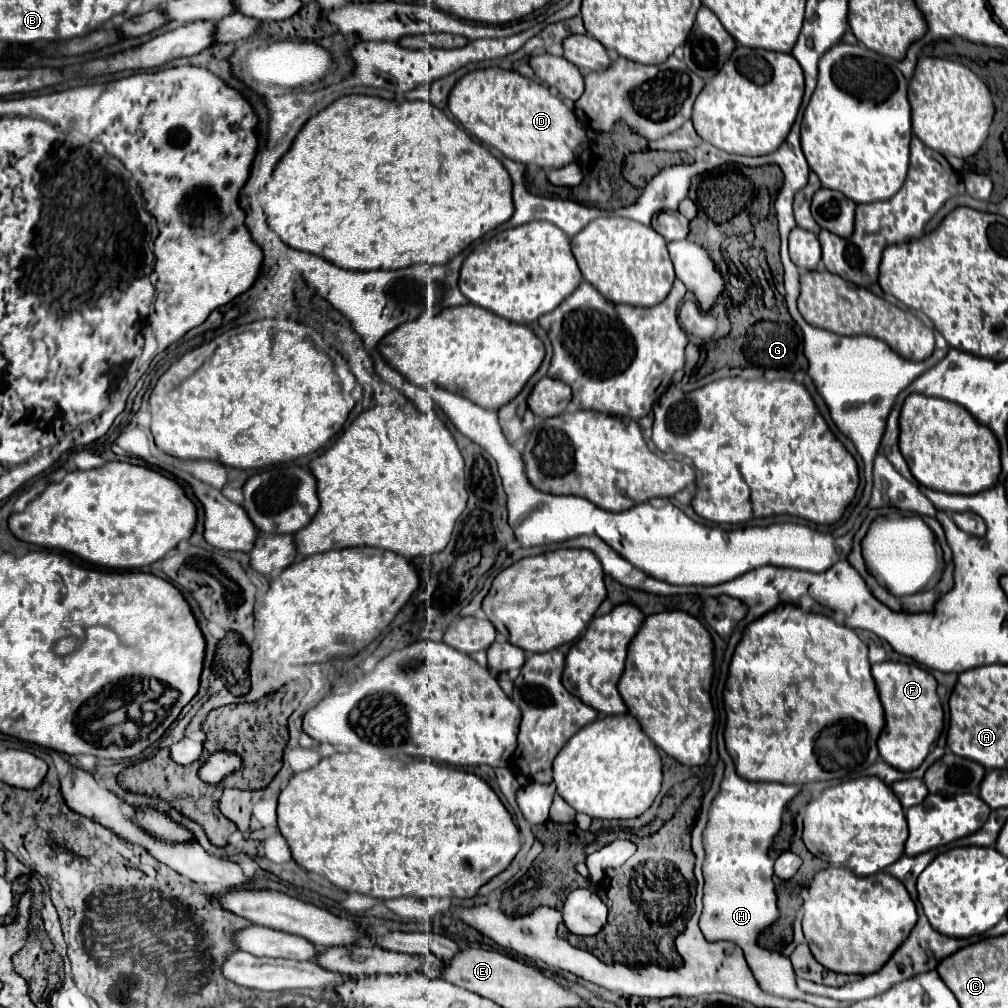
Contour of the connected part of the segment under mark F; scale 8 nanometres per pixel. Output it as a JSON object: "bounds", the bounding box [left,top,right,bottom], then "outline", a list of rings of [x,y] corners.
{"bounds":[872,661,944,771],"outline":[[[896,661],[874,663],[872,677],[876,681],[880,701],[886,713],[886,725],[878,737],[880,757],[900,771],[918,769],[930,753],[930,745],[938,739],[944,725],[944,711],[936,693],[936,679],[918,665],[906,665]]]}

